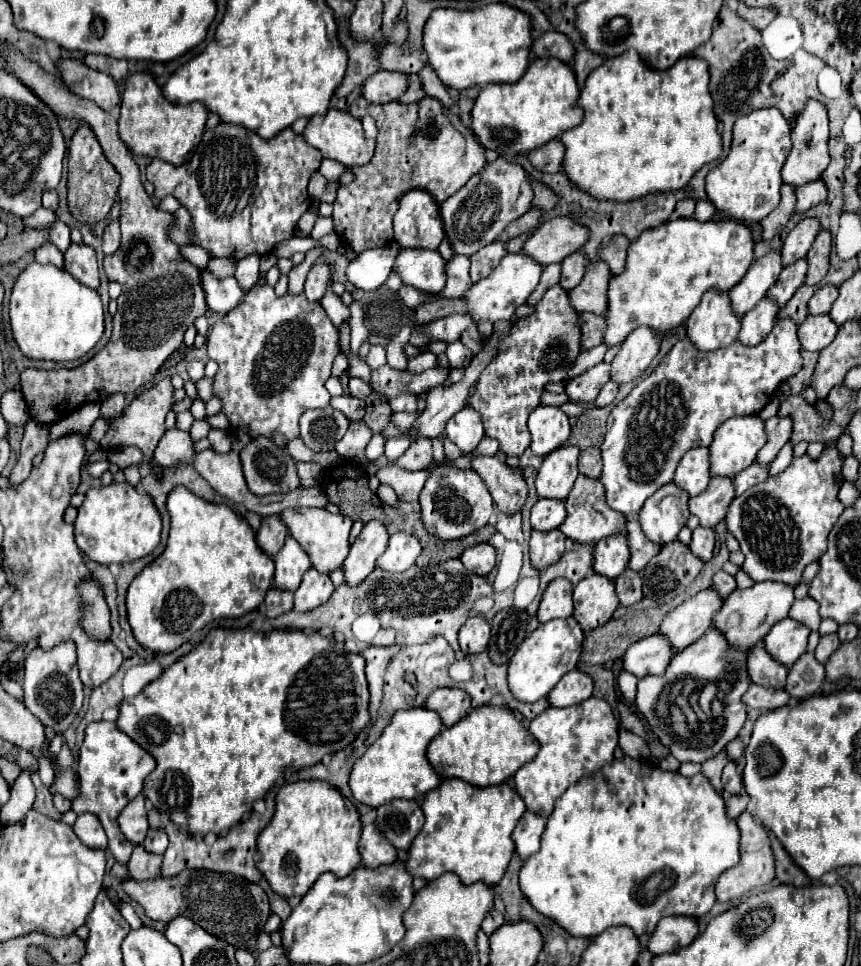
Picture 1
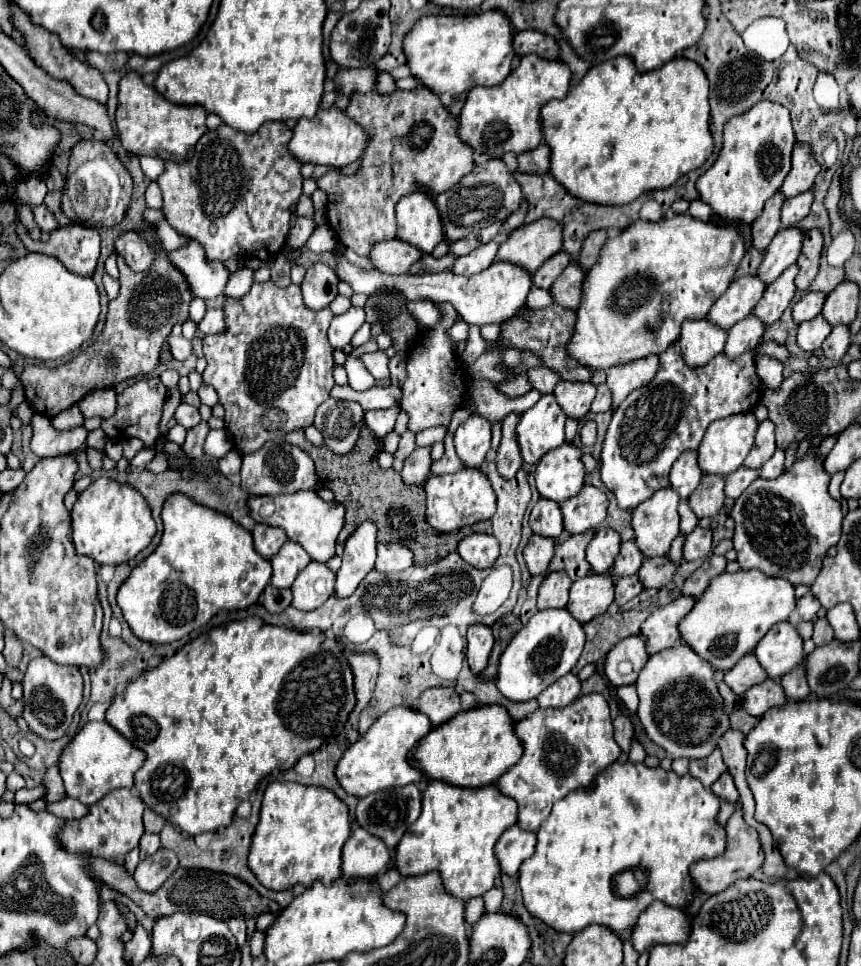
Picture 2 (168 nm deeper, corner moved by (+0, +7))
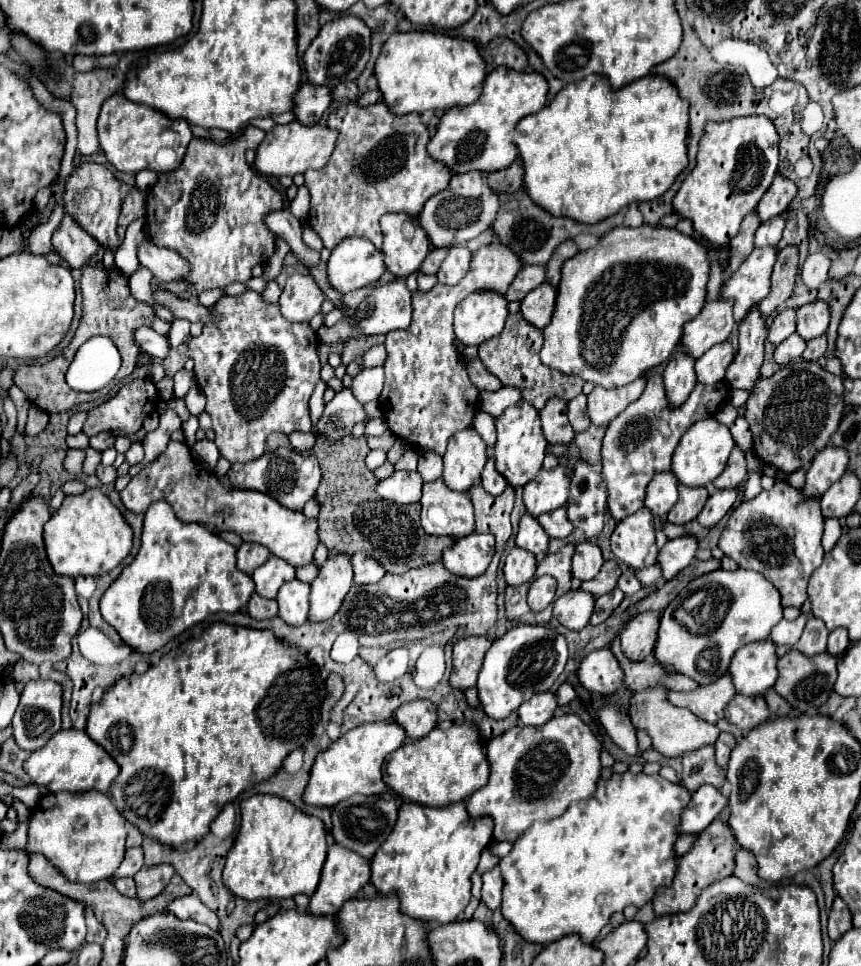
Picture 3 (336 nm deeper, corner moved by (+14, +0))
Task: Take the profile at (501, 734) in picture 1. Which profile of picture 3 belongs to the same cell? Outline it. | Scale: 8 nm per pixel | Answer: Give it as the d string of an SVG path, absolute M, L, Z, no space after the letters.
M452 724L448 730L434 728L428 736L406 742L390 754L384 782L400 798L420 806L448 806L468 800L488 780L484 742L478 740L472 724Z

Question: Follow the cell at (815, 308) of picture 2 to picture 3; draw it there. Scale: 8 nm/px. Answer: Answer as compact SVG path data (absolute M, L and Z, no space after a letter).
M784 310L784 312L780 312L780 314L774 318L774 322L770 324L766 340L768 340L770 344L778 346L780 342L784 342L784 340L786 340L790 334L794 334L794 332L796 332L796 328L794 328L794 310Z

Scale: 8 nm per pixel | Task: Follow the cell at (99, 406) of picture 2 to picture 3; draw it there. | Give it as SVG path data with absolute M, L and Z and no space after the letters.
M76 412L70 416L70 422L68 422L68 434L78 434L84 426L84 420L86 420L86 412Z

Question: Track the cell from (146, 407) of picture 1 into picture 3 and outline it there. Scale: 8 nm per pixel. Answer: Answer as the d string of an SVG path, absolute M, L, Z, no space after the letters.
M144 378L144 380L130 380L130 382L126 382L120 388L120 392L112 400L108 400L108 402L92 408L92 410L88 410L88 418L84 422L82 432L86 436L94 436L94 434L98 434L102 430L120 430L122 434L134 434L134 432L138 432L142 428L144 418L150 412L154 412L158 400L160 400L158 398L158 390L156 390L152 380L148 380L148 378Z

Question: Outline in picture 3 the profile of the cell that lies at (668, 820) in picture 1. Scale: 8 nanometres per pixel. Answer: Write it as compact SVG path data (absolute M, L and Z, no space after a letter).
M624 772L624 774L614 774L610 780L600 780L598 788L590 800L582 800L578 804L572 804L562 816L558 816L550 822L534 822L514 842L512 852L500 860L500 872L502 872L502 880L504 880L504 900L502 900L500 910L502 910L504 920L508 920L514 926L514 930L528 942L550 944L550 942L566 936L566 934L578 934L582 938L582 942L592 944L596 940L596 936L600 934L600 930L608 924L608 920L614 912L620 912L630 904L642 908L646 902L650 902L654 898L656 888L672 884L672 878L676 872L676 856L674 856L674 842L678 838L676 826L678 826L678 816L682 814L682 808L686 808L688 800L690 800L690 792L684 786L676 786L676 784L664 780L660 774L648 776L644 772L640 772L640 774Z

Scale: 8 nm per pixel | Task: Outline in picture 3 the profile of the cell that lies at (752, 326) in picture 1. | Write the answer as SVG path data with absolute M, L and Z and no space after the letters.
M722 342L710 348L696 360L696 380L706 386L714 386L724 380L724 374L732 362L732 344Z

